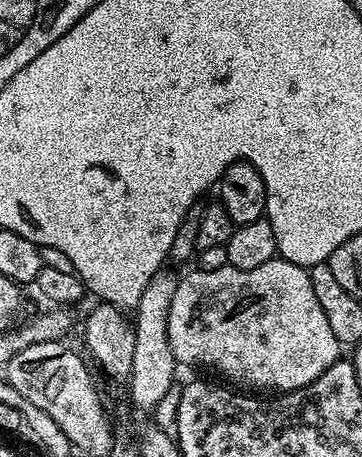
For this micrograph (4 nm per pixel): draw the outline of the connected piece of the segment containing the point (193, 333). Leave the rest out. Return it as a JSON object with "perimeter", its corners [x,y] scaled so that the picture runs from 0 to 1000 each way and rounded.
{"perimeter":[[[765,560],[688,591],[633,580],[599,591],[533,591],[533,600],[497,608],[481,656],[470,656],[464,744],[500,803],[608,801],[610,814],[630,818],[633,838],[696,836],[693,851],[707,858],[793,858],[854,845],[901,805],[942,790],[945,751],[912,726],[901,683],[867,648],[862,604],[843,584]]]}

